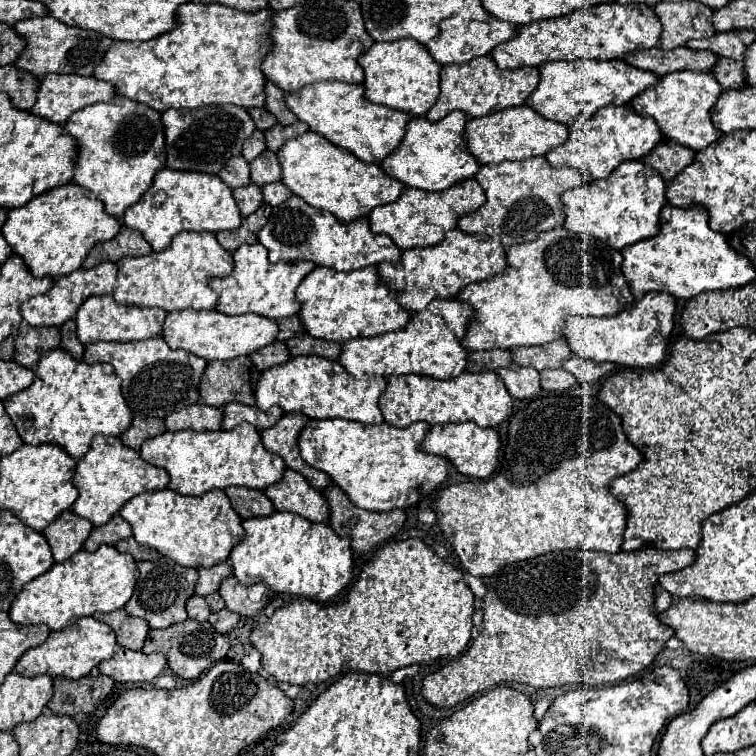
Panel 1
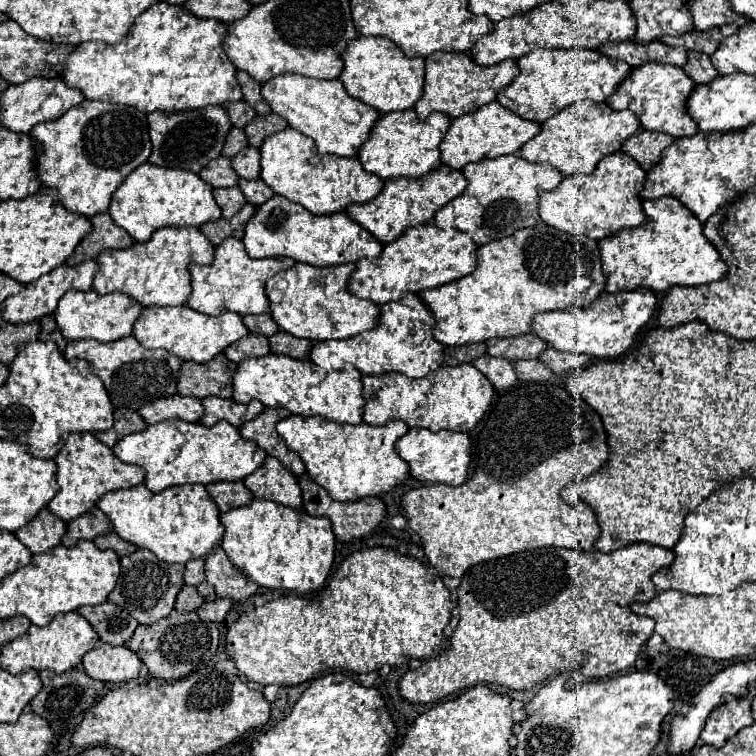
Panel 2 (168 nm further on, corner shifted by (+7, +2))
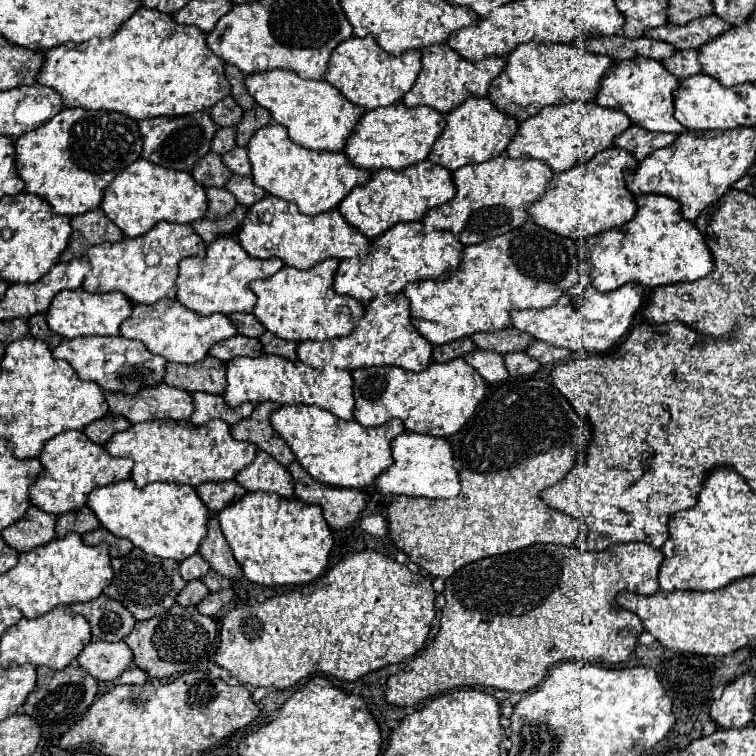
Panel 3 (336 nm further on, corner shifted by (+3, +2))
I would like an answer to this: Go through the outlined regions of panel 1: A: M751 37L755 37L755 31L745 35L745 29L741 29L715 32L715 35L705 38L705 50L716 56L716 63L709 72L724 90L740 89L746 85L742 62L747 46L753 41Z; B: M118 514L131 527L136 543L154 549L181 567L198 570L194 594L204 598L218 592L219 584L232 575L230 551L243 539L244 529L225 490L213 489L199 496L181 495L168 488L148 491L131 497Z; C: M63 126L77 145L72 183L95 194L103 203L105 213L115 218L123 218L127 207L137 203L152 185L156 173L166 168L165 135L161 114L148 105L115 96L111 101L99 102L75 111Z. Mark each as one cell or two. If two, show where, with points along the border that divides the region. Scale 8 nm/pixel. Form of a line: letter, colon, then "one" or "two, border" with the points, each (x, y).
A: two, border (716, 56), (727, 56), (741, 62)
B: two, border (228, 562), (217, 562), (211, 566), (201, 567), (198, 570)
C: one

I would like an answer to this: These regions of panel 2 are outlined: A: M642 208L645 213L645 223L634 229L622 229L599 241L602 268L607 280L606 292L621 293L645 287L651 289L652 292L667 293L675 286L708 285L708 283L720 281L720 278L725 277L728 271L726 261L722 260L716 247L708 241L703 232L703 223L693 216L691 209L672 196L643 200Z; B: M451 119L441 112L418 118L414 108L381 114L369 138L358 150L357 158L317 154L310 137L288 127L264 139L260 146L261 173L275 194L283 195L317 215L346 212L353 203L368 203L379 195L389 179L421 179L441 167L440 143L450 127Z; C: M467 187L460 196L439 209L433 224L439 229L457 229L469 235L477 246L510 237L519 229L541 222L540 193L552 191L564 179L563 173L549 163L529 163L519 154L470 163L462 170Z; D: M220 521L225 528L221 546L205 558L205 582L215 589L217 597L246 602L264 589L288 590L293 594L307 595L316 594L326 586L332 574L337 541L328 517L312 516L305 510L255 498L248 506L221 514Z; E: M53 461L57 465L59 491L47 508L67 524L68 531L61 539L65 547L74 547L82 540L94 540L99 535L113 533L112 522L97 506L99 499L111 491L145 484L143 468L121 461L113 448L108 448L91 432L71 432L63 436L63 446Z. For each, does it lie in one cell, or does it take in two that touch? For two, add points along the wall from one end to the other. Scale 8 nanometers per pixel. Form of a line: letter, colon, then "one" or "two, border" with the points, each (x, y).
A: one
B: two, border (356, 159), (366, 170), (373, 172), (384, 181)
C: one
D: two, border (221, 546), (231, 564), (255, 582), (260, 589)
E: two, border (97, 506), (91, 507), (66, 523)

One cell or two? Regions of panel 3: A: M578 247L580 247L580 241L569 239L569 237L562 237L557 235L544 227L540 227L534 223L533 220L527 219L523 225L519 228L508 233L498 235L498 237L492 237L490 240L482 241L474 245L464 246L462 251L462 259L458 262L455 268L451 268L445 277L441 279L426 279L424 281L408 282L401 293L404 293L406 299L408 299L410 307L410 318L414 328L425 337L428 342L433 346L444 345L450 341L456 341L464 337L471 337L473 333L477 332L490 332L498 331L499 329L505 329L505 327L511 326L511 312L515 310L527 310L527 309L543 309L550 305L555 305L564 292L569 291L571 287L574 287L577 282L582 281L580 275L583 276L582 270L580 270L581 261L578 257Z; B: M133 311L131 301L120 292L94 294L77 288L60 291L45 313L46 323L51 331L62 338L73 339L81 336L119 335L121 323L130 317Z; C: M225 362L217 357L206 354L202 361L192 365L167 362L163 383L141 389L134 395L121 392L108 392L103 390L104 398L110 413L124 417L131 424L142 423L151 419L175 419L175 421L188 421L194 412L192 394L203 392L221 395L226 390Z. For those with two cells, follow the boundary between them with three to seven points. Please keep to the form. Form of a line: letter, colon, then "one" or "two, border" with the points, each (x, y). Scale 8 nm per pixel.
A: one
B: one
C: two, border (163, 383), (165, 382), (187, 390), (191, 394)

